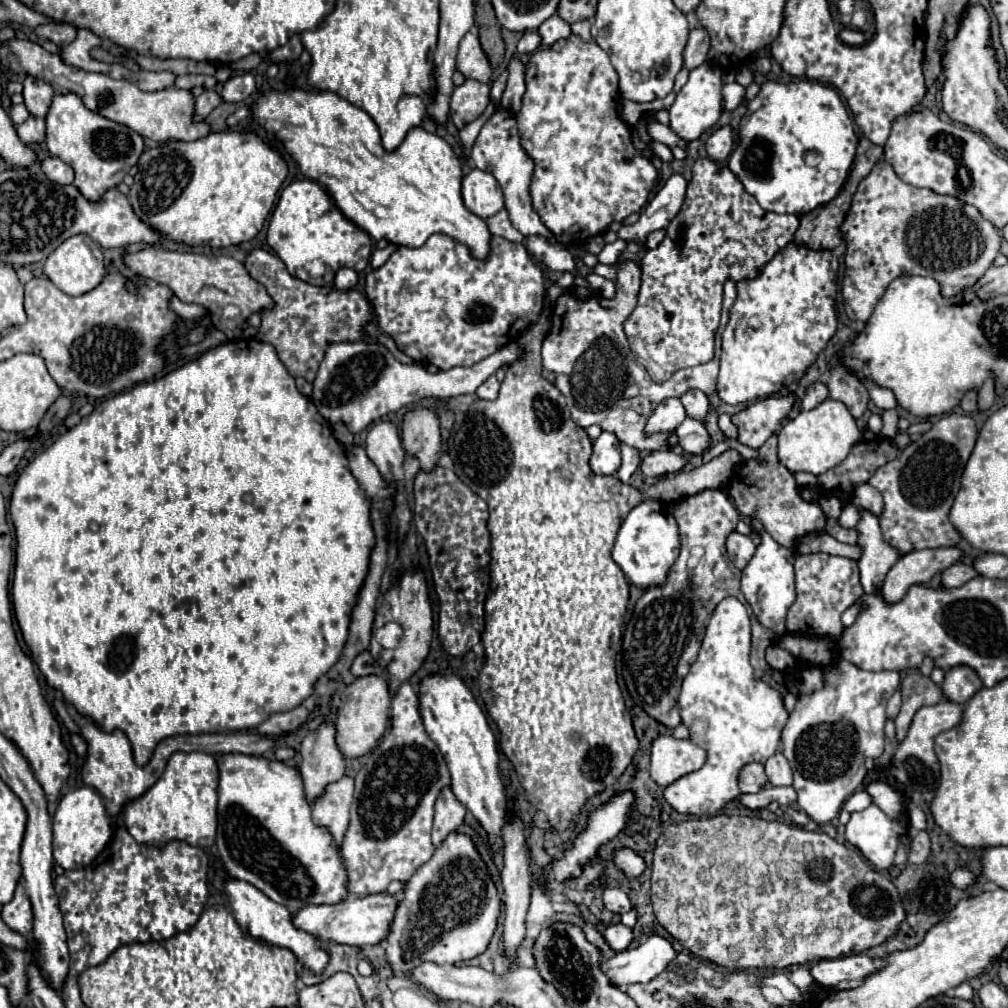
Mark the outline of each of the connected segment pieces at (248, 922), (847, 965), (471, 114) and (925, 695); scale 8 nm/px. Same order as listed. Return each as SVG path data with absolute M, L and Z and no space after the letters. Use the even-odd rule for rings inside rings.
M225 877L223 879L223 885L225 885L225 893L229 897L229 903L231 903L231 911L235 915L235 921L239 923L239 927L245 933L249 933L251 937L265 939L267 943L273 943L277 947L291 949L295 953L295 957L301 959L301 963L305 967L309 967L313 973L321 973L325 969L325 965L327 965L327 953L317 945L315 937L311 937L309 933L303 933L303 931L299 931L299 929L293 927L293 921L291 921L293 915L283 905L271 901L257 887L253 887L247 881L241 881L241 879Z
M847 955L839 959L825 959L811 965L811 977L823 987L835 987L841 981L863 981L875 973L873 959L867 955Z
M465 79L463 85L455 87L451 95L451 121L457 129L463 129L467 123L475 121L489 103L489 85Z
M911 671L901 681L901 697L903 697L903 705L901 705L899 715L895 717L895 729L897 729L899 743L907 735L907 729L911 725L911 717L915 715L915 711L923 705L939 703L943 699L943 693L939 685L935 685L929 677L921 675L919 671Z

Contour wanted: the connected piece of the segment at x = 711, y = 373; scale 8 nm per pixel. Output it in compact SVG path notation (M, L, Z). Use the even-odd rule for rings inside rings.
M617 261L617 279L615 279L615 297L605 299L601 295L591 297L577 297L573 289L565 289L553 307L553 323L543 339L543 373L545 377L565 395L567 407L571 411L571 419L579 427L599 425L603 431L611 431L623 441L625 445L637 451L655 451L667 449L667 435L669 433L655 433L647 437L643 433L643 425L647 417L655 411L655 407L667 397L681 397L689 389L701 387L715 387L717 383L721 349L721 337L728 320L729 311L737 297L735 283L725 283L720 326L715 336L715 353L707 365L691 367L687 371L675 371L669 381L655 383L645 381L645 369L633 369L635 361L629 349L629 341L623 333L623 321L627 313L635 309L635 297L639 293L641 269L633 261Z

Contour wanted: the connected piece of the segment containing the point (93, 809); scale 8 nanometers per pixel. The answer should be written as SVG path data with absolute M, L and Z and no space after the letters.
M91 787L75 789L59 801L57 813L53 817L53 859L63 869L87 867L105 849L111 835L111 819L99 791Z

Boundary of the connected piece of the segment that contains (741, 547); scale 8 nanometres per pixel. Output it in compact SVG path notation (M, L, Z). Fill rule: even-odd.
M733 531L727 537L727 555L737 569L745 569L747 563L751 561L751 557L755 555L755 545L749 537Z

